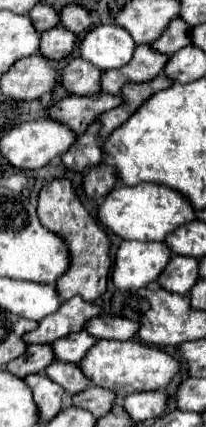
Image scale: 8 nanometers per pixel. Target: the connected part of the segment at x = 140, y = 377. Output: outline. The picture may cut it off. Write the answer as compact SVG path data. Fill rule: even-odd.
M100 339L86 359L80 363L82 371L86 371L86 377L92 381L92 385L112 389L118 397L132 395L134 391L154 391L154 389L166 389L168 383L178 375L180 361L168 355L160 347L146 345L142 341L130 339L130 341L106 341Z

